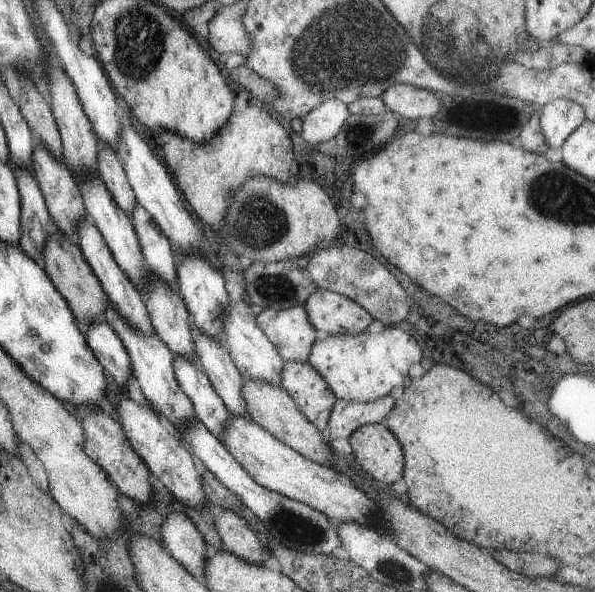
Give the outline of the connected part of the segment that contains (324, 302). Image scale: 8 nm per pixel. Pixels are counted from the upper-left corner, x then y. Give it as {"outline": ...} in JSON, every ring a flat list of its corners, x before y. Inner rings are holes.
{"outline":[[316,288,303,306,314,329,328,334,355,336,373,320,355,301,322,288]]}

